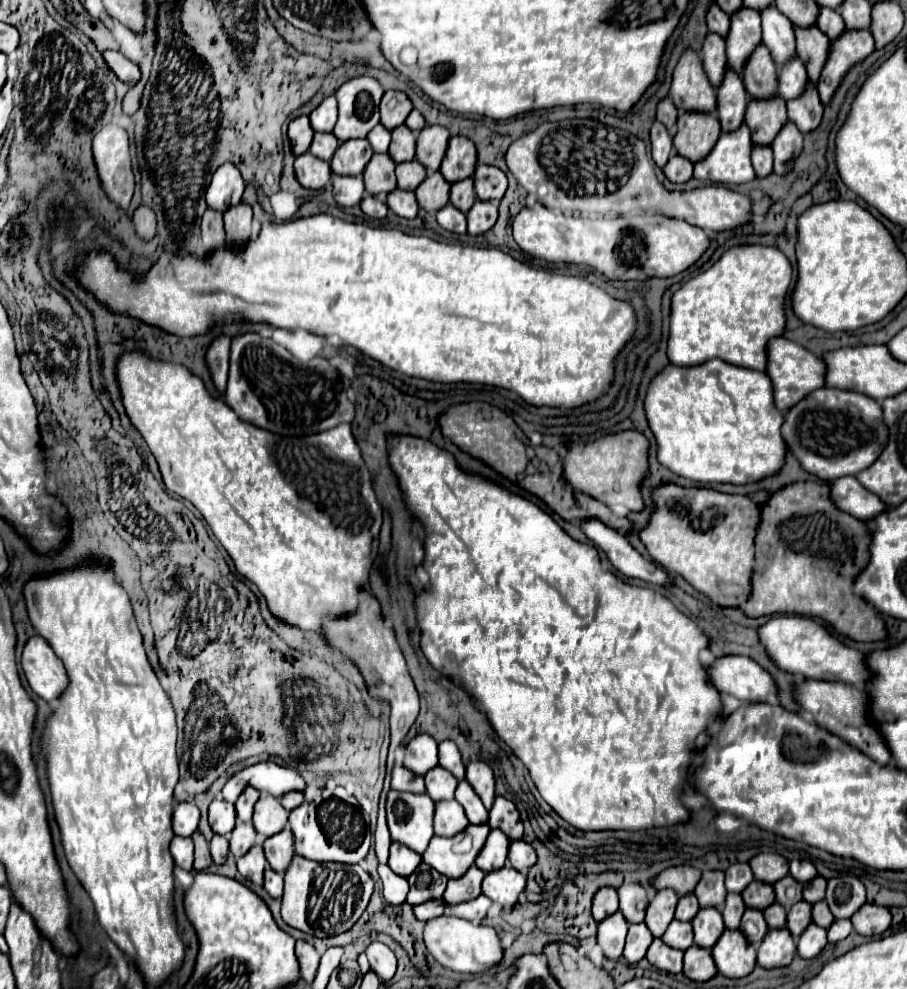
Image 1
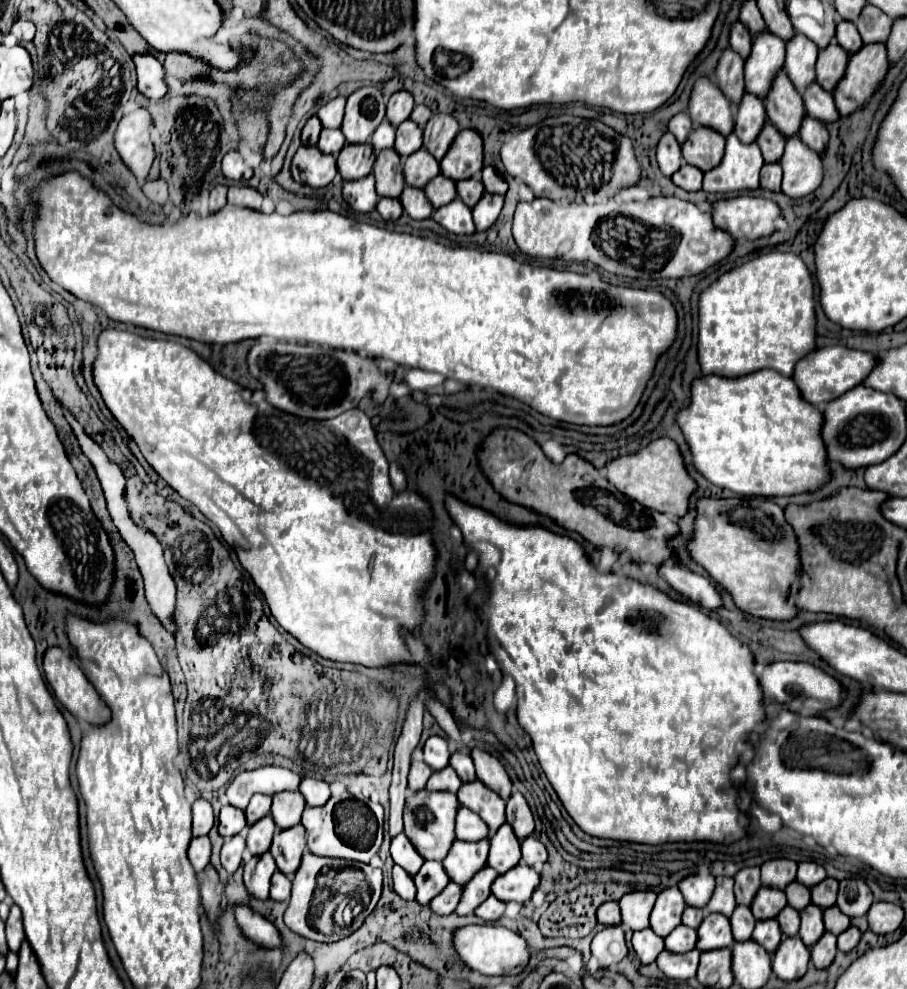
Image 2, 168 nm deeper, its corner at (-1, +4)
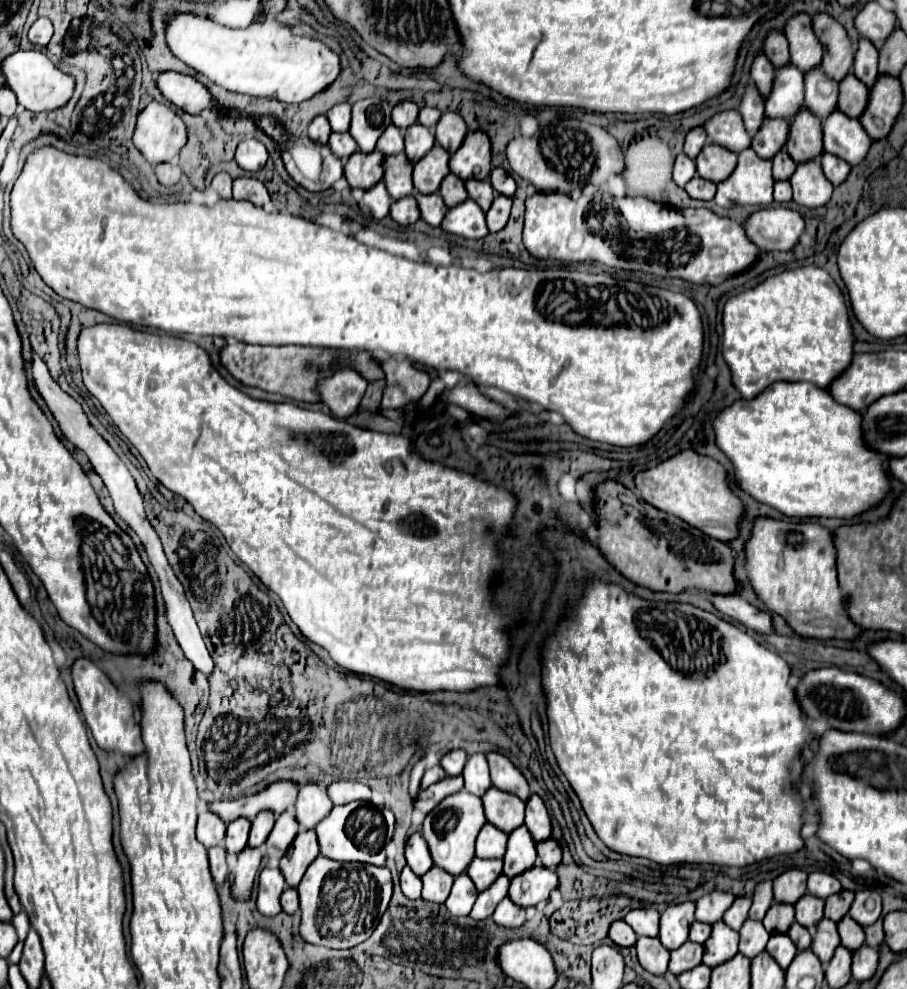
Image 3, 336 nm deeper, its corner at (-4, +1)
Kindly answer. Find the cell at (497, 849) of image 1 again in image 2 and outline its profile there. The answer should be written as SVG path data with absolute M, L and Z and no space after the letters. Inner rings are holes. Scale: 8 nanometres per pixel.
M509 823L501 825L499 831L491 837L491 851L489 851L489 867L497 873L507 873L521 861L521 847L519 839L513 833Z

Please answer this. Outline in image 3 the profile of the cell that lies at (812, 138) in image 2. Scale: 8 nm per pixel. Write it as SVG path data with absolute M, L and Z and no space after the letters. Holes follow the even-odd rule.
M822 152L822 154L820 154L820 164L822 164L822 168L824 168L826 178L828 178L834 186L840 184L840 182L844 182L844 178L846 178L848 172L850 172L850 164L848 164L846 160L842 160L842 158L834 156L834 154L828 154L828 152Z

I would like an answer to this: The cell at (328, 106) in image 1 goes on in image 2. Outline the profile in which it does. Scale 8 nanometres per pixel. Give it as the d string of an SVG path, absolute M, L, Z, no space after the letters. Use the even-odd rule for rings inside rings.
M335 97L319 109L317 117L321 119L323 127L337 129L337 127L341 127L341 121L343 121L343 109L345 109L345 97Z

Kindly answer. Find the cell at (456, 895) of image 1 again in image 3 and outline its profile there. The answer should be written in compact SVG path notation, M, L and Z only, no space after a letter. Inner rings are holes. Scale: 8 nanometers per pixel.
M500 874L492 886L488 886L486 890L482 890L476 898L476 904L470 912L470 918L474 920L484 920L488 918L492 912L494 912L494 906L498 906L498 902L502 898L506 898L506 890L508 890L508 884L510 884L510 878L506 878L504 874Z

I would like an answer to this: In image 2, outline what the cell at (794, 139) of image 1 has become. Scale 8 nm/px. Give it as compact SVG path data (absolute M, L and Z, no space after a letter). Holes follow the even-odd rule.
M797 135L787 139L785 143L781 167L783 167L781 191L791 199L811 195L815 189L819 189L823 181L821 157L813 149L809 149Z

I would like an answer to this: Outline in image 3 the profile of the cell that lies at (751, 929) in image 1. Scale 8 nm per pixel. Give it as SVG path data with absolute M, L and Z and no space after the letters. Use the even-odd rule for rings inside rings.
M772 934L770 940L768 940L766 950L780 964L780 968L784 968L784 970L792 962L794 954L798 952L798 948L794 946L794 942L788 938L788 934Z

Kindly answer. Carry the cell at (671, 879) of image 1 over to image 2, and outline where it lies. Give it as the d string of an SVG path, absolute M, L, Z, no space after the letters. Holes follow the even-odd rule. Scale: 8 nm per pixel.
M707 873L691 875L679 883L679 891L683 893L687 905L703 909L707 899L711 899L711 891L715 891L715 877Z

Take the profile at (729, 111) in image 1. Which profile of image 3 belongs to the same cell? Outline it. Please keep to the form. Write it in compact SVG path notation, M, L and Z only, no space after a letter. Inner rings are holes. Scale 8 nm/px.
M764 118L756 134L752 136L750 148L760 158L772 158L780 148L784 148L786 142L786 118Z

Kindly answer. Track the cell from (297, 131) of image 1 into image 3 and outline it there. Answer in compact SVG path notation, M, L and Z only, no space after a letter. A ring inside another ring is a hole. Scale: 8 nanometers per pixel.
M316 116L308 128L308 136L318 142L318 144L326 144L328 142L328 136L330 136L330 124L326 120L326 116Z

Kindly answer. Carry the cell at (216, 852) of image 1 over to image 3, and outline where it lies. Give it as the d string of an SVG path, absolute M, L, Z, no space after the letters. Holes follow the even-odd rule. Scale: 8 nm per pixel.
M246 846L238 856L236 864L230 870L230 884L232 884L232 894L236 900L246 900L250 898L250 888L252 882L258 874L258 866L262 862L262 852L260 848L250 848Z

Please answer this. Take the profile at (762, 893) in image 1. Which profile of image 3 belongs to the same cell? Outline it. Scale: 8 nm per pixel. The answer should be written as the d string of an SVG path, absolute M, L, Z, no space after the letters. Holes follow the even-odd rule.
M774 902L770 906L770 910L766 912L764 920L762 920L764 928L770 934L786 932L792 922L794 922L794 906L792 904L782 904L782 902Z

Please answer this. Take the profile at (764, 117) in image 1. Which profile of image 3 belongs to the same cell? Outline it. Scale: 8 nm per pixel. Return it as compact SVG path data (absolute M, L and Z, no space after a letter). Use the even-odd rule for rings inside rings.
M778 150L776 156L772 158L772 174L774 174L774 180L788 180L790 174L794 172L794 166L796 162L790 158L790 154L786 154L786 150Z

